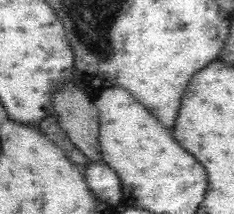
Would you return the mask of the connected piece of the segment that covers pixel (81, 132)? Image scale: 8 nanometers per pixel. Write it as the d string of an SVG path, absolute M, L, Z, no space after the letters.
M72 82L66 84L62 90L58 90L54 94L54 110L58 114L59 125L66 132L80 150L87 154L90 162L102 163L101 146L99 141L99 112L93 103L93 97L84 95L81 91L81 86L74 86Z

